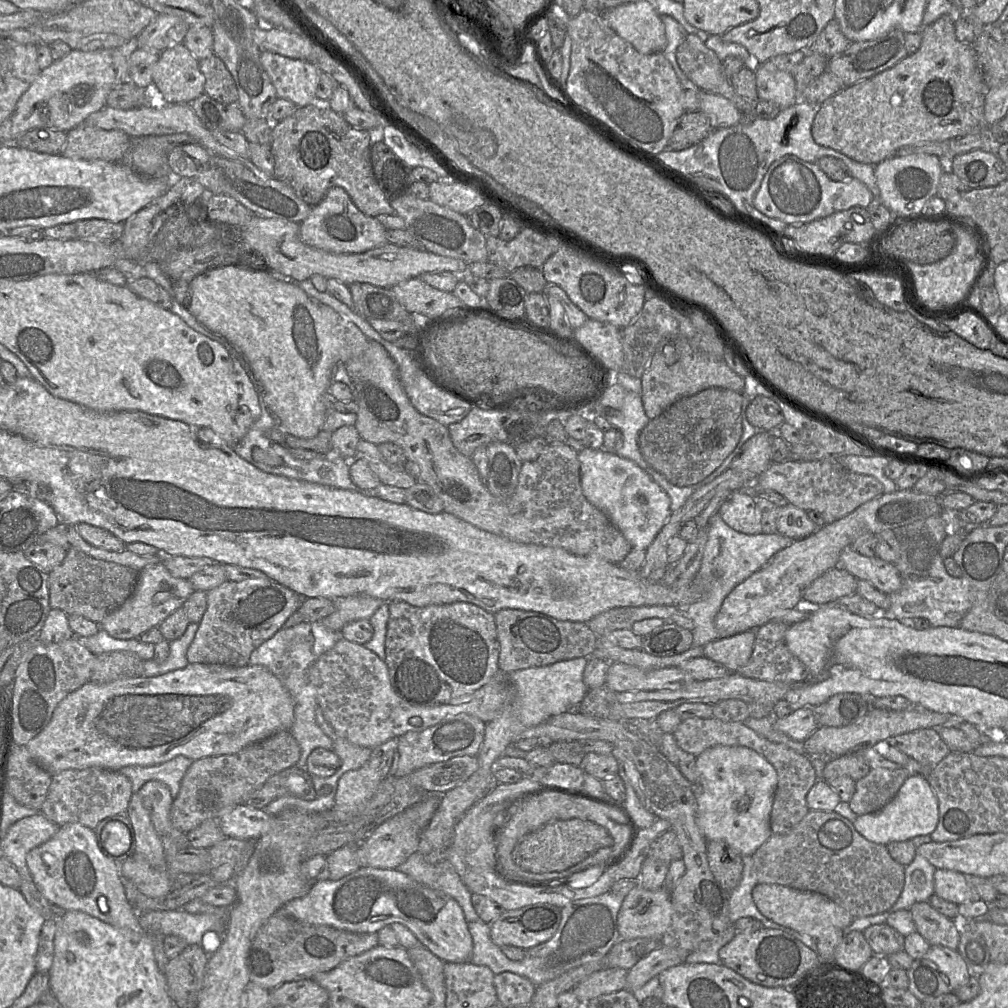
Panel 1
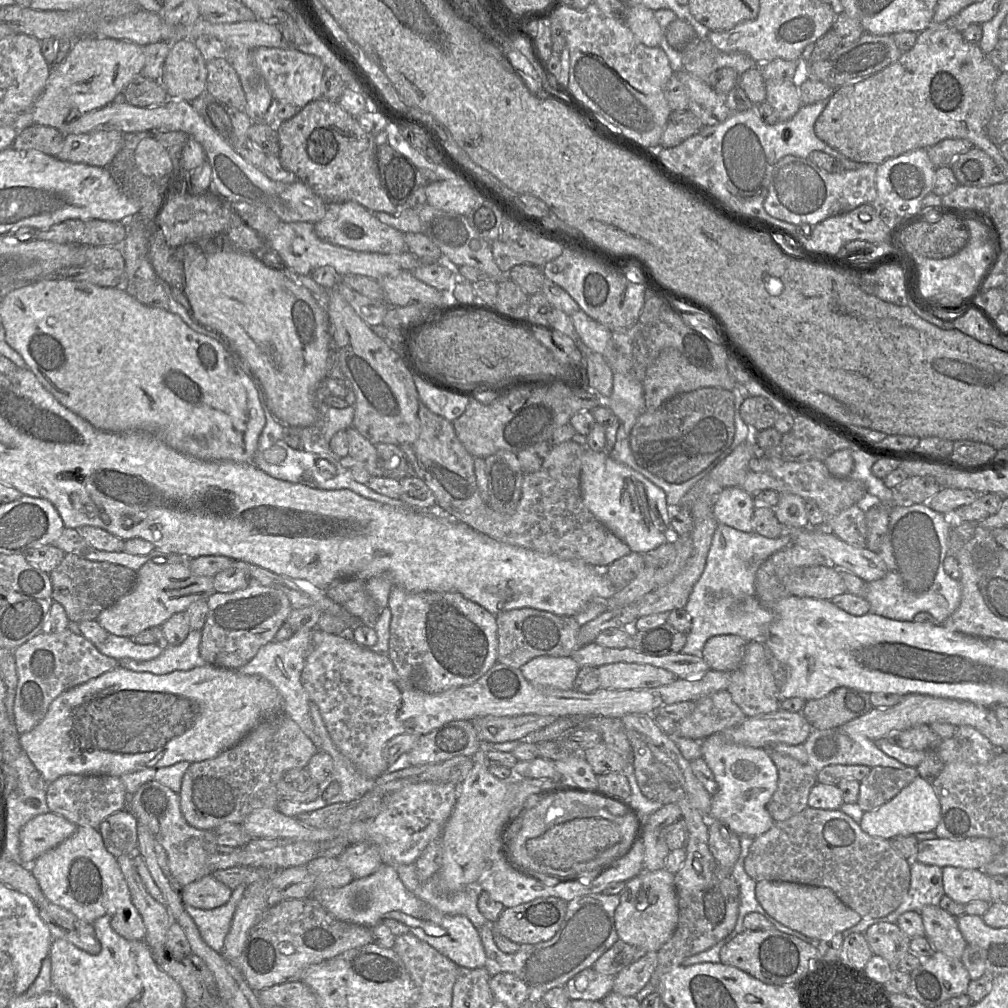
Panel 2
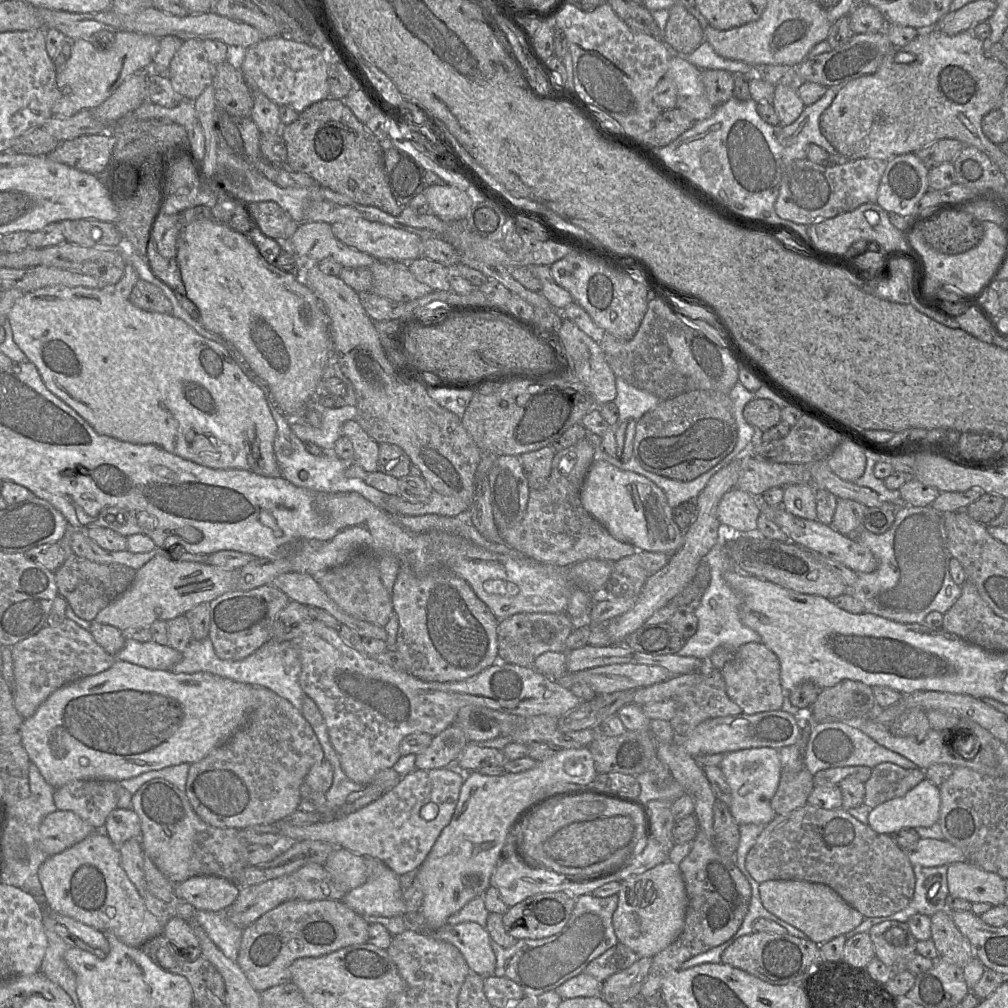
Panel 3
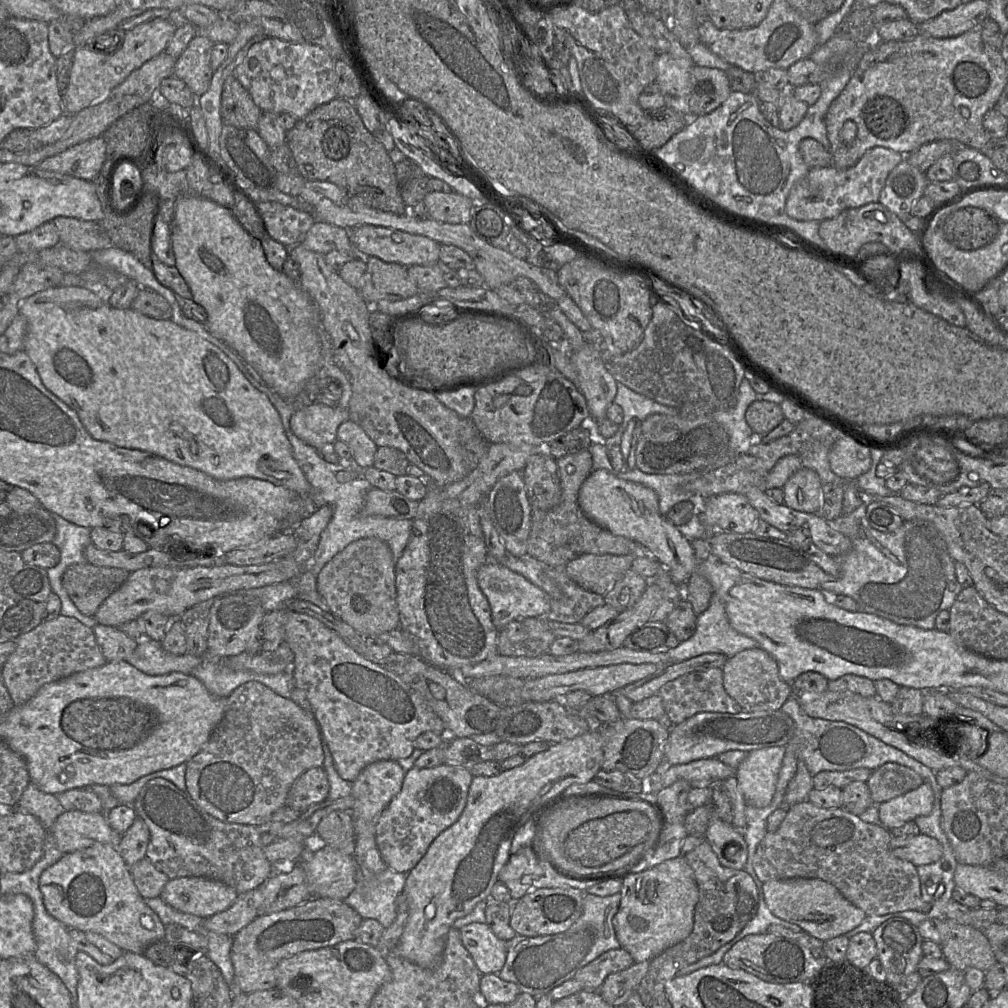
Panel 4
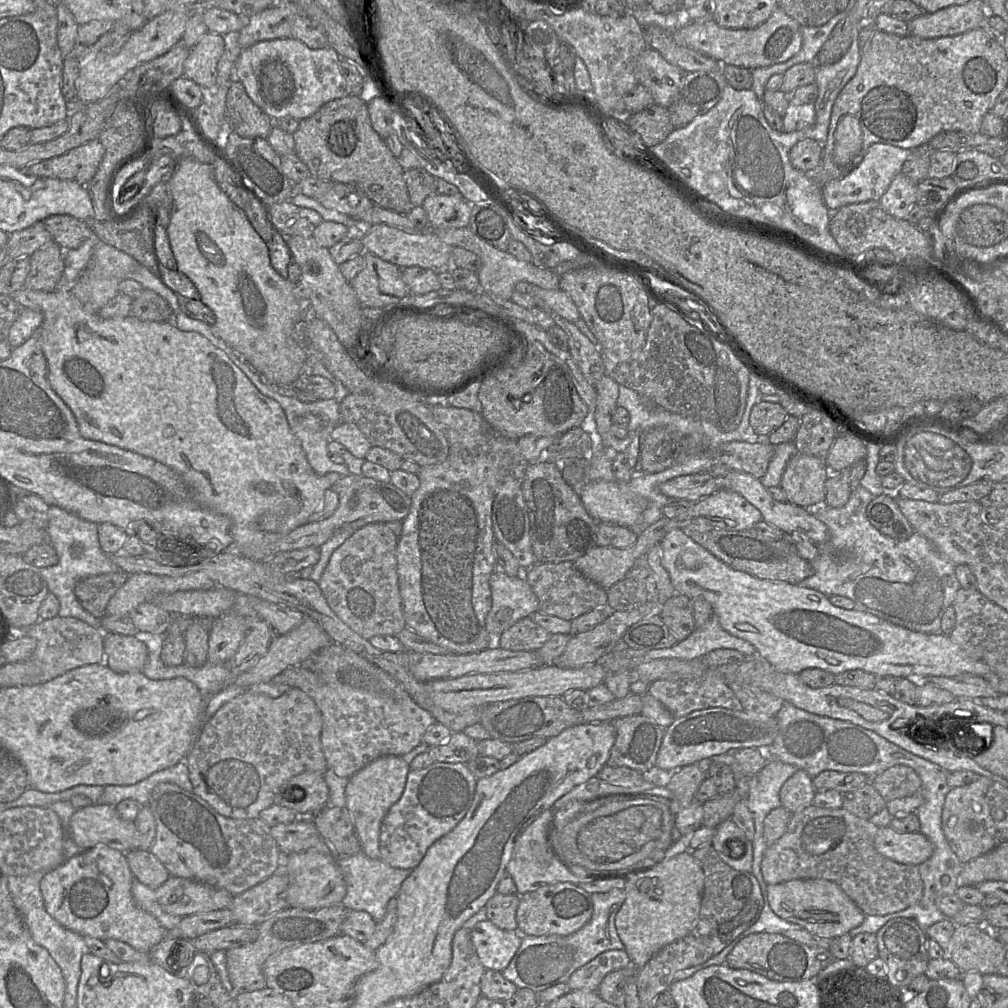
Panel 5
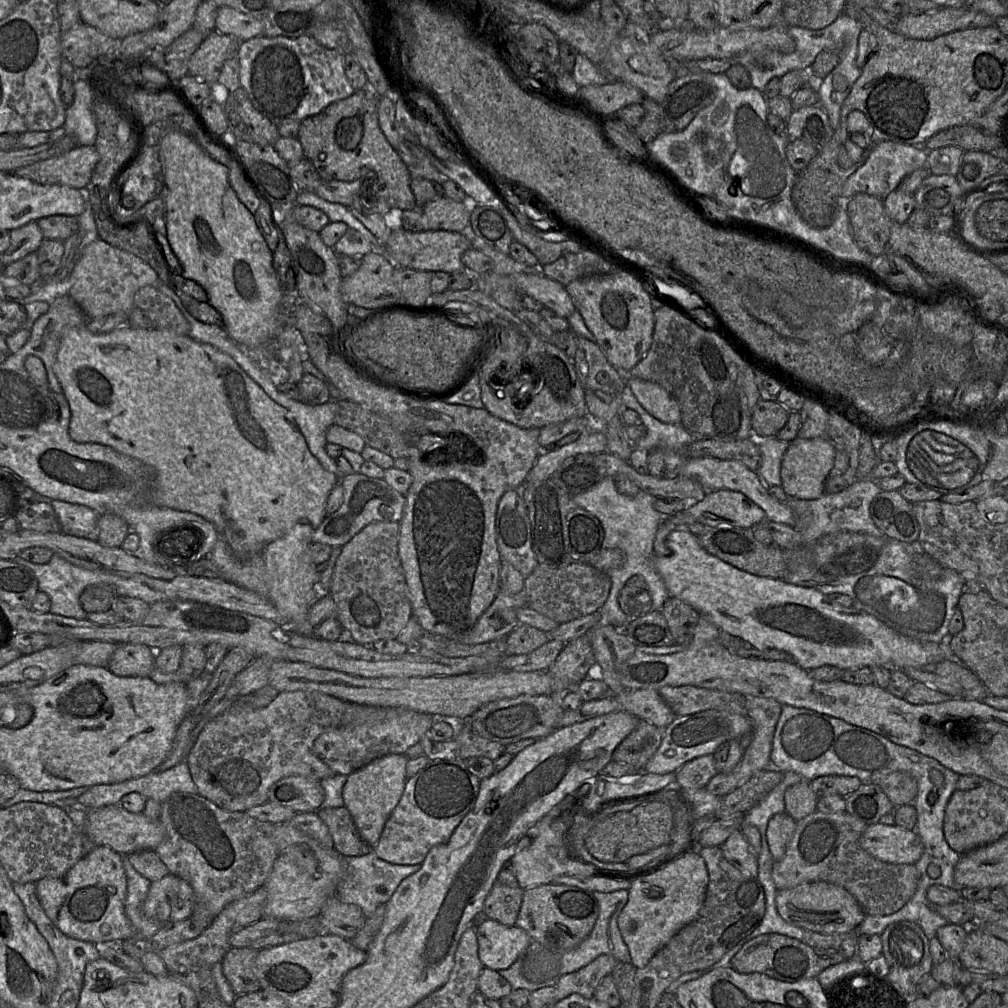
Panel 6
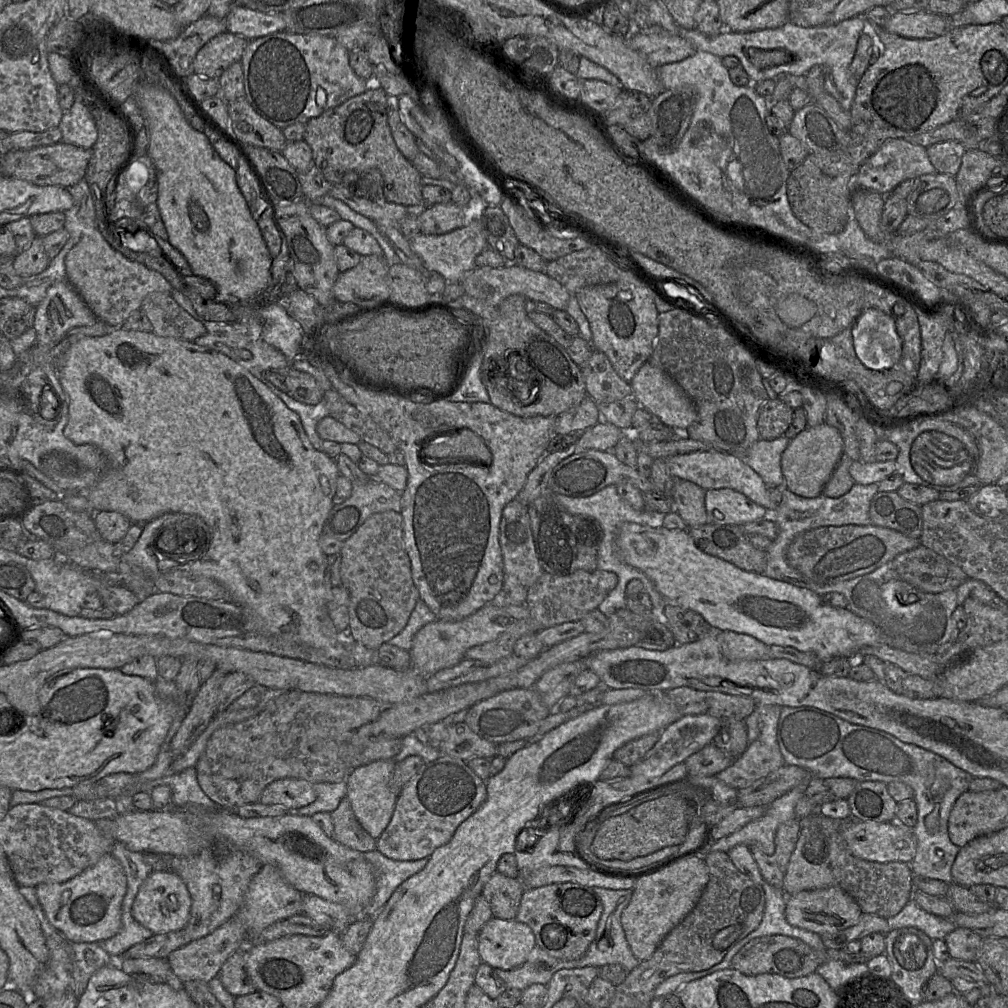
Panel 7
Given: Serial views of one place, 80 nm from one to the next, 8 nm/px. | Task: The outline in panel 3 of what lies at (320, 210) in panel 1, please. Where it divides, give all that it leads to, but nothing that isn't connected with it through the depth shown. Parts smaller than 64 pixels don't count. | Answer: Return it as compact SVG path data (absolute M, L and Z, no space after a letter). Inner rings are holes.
M362 218L331 224L333 235L345 245L373 256L376 261L409 263L423 256L423 240L416 234Z

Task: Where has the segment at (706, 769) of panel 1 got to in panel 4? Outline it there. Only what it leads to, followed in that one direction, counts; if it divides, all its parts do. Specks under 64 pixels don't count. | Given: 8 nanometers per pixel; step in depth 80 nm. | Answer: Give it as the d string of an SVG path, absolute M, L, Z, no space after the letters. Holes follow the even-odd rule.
M775 746L749 751L735 769L735 777L747 806L763 808L770 804L785 750L784 746Z

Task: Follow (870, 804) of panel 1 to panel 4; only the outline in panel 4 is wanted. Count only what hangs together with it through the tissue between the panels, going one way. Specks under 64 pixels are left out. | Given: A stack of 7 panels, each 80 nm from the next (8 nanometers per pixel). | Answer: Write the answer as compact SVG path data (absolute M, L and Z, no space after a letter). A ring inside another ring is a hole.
M889 762L873 770L866 784L873 804L880 805L918 788L923 782L913 769Z

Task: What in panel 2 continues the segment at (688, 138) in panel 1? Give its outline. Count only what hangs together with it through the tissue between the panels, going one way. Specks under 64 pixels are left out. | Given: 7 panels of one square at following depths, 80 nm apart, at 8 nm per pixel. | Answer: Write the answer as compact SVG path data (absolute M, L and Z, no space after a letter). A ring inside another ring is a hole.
M689 109L672 111L661 136L659 148L678 146L686 139L697 134L702 127L703 124L700 119Z

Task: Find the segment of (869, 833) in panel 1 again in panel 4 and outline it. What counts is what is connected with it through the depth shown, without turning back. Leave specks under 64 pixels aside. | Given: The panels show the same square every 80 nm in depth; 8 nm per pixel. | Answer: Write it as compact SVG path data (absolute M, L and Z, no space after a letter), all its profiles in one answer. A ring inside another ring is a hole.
M923 782L918 788L879 805L881 826L886 829L899 827L919 816L930 814L934 803L931 786Z

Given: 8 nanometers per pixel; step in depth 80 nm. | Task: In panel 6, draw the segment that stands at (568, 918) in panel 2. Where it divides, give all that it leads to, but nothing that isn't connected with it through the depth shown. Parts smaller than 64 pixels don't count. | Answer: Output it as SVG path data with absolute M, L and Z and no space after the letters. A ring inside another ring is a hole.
M627 890L613 892L591 891L598 903L598 916L590 934L571 950L549 949L532 940L516 961L507 969L498 972L510 983L512 989L527 989L555 986L561 976L574 972L602 954L609 954L621 963L630 963L629 950L617 926L617 918L628 900Z

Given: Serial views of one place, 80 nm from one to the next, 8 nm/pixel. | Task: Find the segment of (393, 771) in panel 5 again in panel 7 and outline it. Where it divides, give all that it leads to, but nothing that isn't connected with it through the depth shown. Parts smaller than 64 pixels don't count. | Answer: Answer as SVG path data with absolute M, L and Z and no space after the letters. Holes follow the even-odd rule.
M377 760L354 769L347 777L346 797L363 829L377 839L389 824L393 815L398 793L392 788L395 768L393 760Z

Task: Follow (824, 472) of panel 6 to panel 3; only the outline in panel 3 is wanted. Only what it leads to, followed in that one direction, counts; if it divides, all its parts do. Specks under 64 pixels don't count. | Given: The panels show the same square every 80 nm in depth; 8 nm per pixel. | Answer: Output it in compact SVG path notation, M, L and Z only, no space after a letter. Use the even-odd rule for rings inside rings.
M793 484L783 488L782 507L790 514L816 520L816 488L813 485Z

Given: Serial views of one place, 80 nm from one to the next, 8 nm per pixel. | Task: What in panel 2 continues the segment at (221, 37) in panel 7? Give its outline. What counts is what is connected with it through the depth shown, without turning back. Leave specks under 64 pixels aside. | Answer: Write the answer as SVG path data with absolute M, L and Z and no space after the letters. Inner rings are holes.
M192 39L171 43L159 82L170 100L191 102L206 92L206 60Z

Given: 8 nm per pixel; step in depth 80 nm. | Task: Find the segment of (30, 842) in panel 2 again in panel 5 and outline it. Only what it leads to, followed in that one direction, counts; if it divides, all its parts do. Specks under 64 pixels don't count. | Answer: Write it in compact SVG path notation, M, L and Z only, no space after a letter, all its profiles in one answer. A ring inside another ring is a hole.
M108 804L77 809L70 818L66 833L83 851L106 845L128 853L140 846L134 822L123 820L115 807Z

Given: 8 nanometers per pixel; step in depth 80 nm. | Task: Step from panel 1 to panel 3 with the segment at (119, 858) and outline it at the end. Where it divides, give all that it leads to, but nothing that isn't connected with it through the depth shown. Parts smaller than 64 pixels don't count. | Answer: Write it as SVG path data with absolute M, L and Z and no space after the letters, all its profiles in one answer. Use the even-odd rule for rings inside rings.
M114 809L107 817L101 829L113 845L119 848L127 840L140 837L140 820L131 809Z

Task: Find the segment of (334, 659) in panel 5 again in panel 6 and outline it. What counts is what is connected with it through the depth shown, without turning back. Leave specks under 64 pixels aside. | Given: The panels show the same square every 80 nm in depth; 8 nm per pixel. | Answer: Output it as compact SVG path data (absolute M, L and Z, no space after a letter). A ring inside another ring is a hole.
M355 704L356 726L341 727L321 734L312 751L338 775L348 776L376 758L404 754L427 734L436 718L430 714L405 708Z

